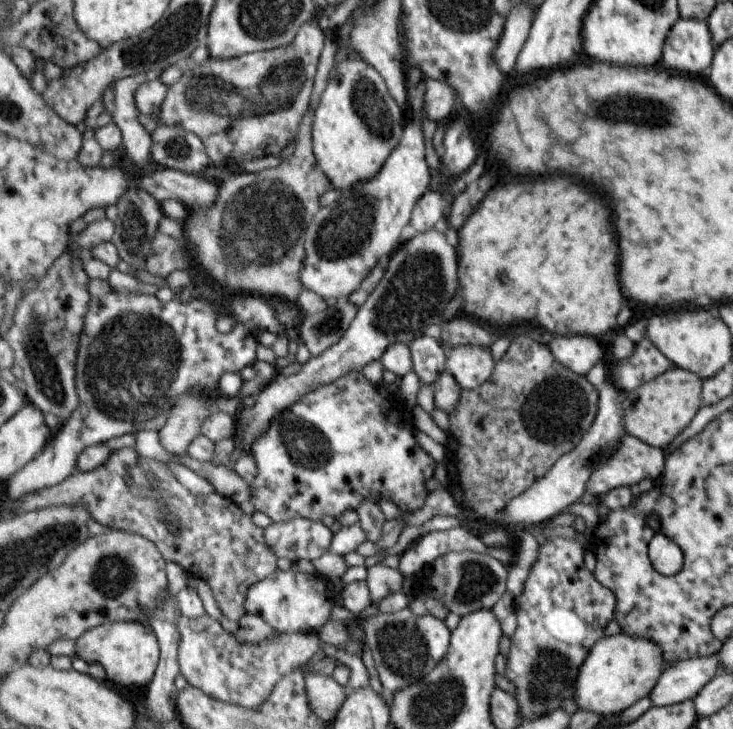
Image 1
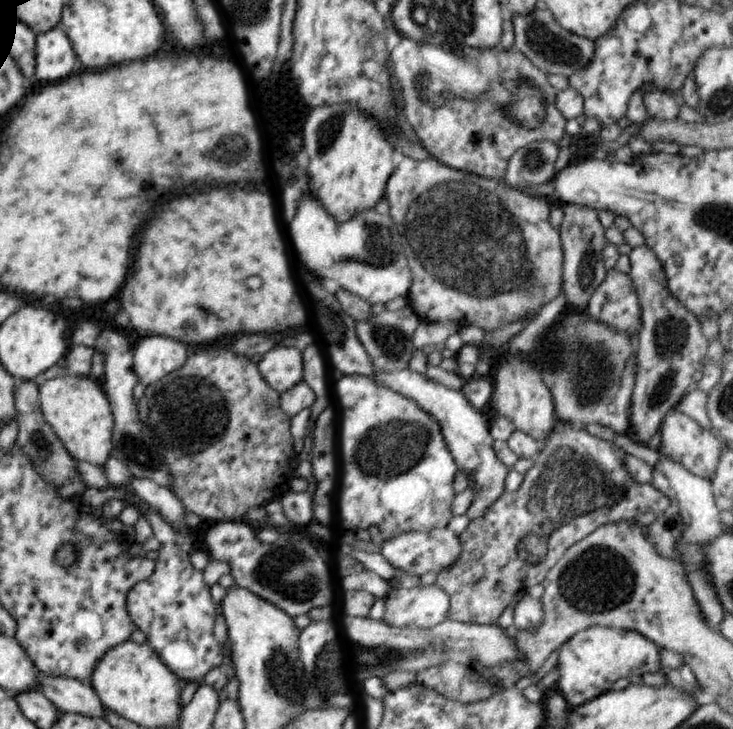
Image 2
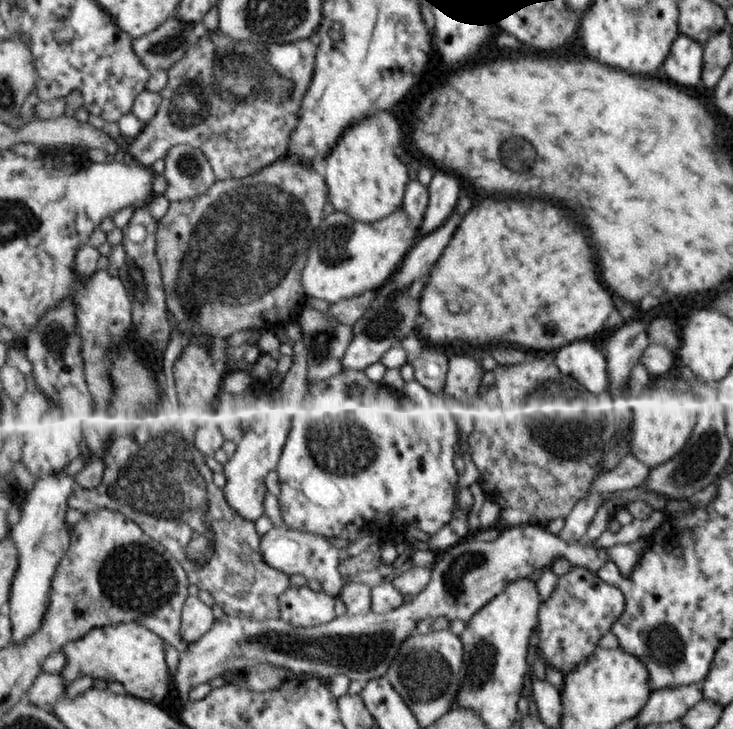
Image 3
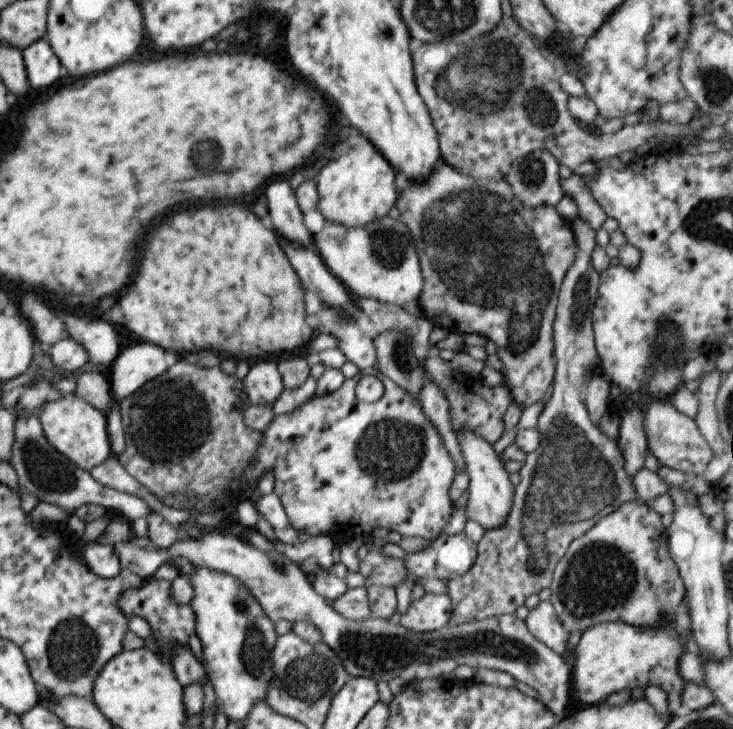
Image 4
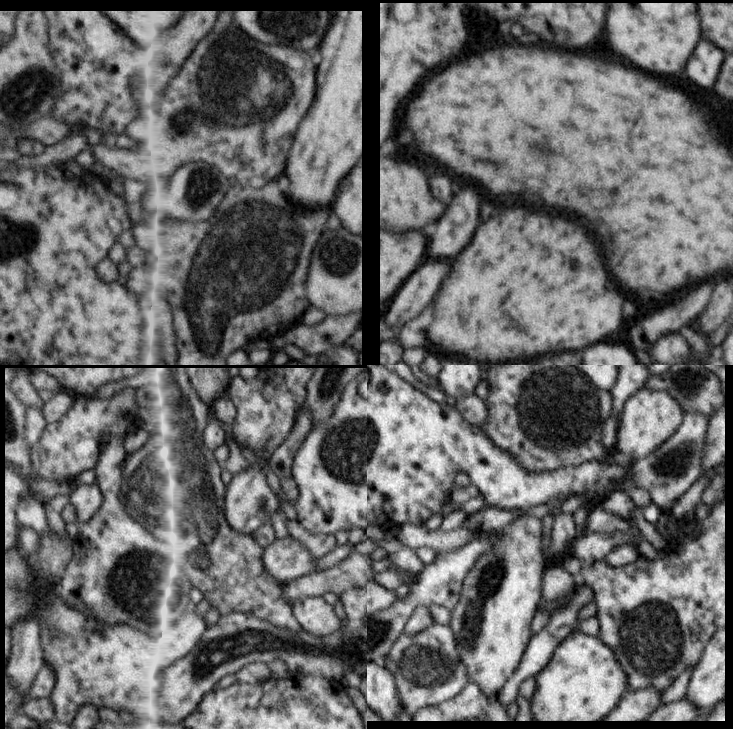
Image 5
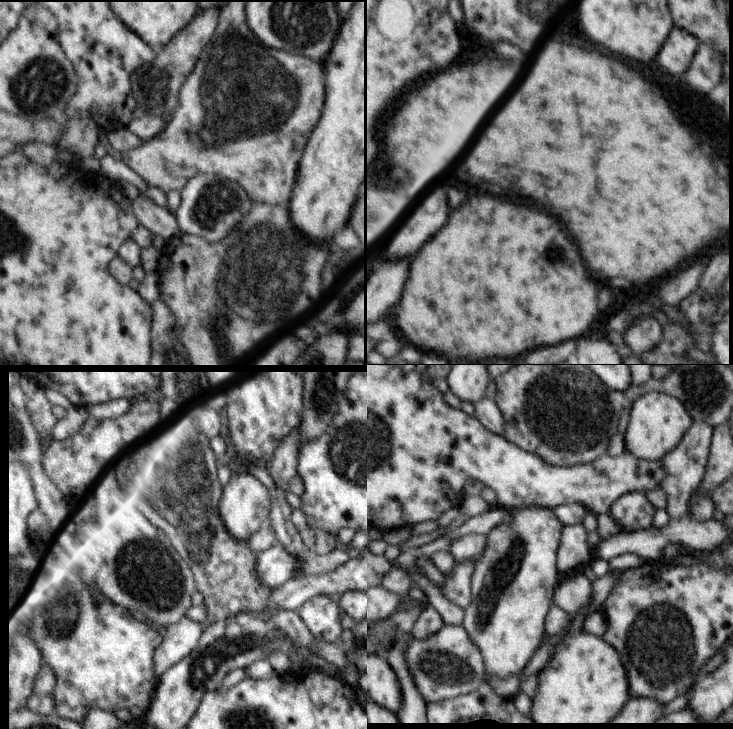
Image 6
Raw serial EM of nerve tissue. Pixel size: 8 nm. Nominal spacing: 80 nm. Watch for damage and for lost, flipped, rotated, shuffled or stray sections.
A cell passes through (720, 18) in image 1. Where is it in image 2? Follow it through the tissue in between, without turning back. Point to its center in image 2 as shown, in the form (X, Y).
(22, 42)

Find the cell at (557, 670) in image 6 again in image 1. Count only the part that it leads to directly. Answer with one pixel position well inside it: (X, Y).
(619, 670)

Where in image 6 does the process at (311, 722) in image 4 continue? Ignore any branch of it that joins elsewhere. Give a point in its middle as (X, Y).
(449, 666)

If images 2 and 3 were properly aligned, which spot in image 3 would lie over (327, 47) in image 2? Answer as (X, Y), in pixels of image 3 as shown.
(381, 45)

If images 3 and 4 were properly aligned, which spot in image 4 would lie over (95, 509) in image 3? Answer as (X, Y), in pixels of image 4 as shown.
(643, 510)

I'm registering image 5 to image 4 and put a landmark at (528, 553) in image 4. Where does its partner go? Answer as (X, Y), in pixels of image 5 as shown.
(209, 551)

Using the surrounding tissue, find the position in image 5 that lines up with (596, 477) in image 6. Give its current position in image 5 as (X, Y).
(588, 477)

